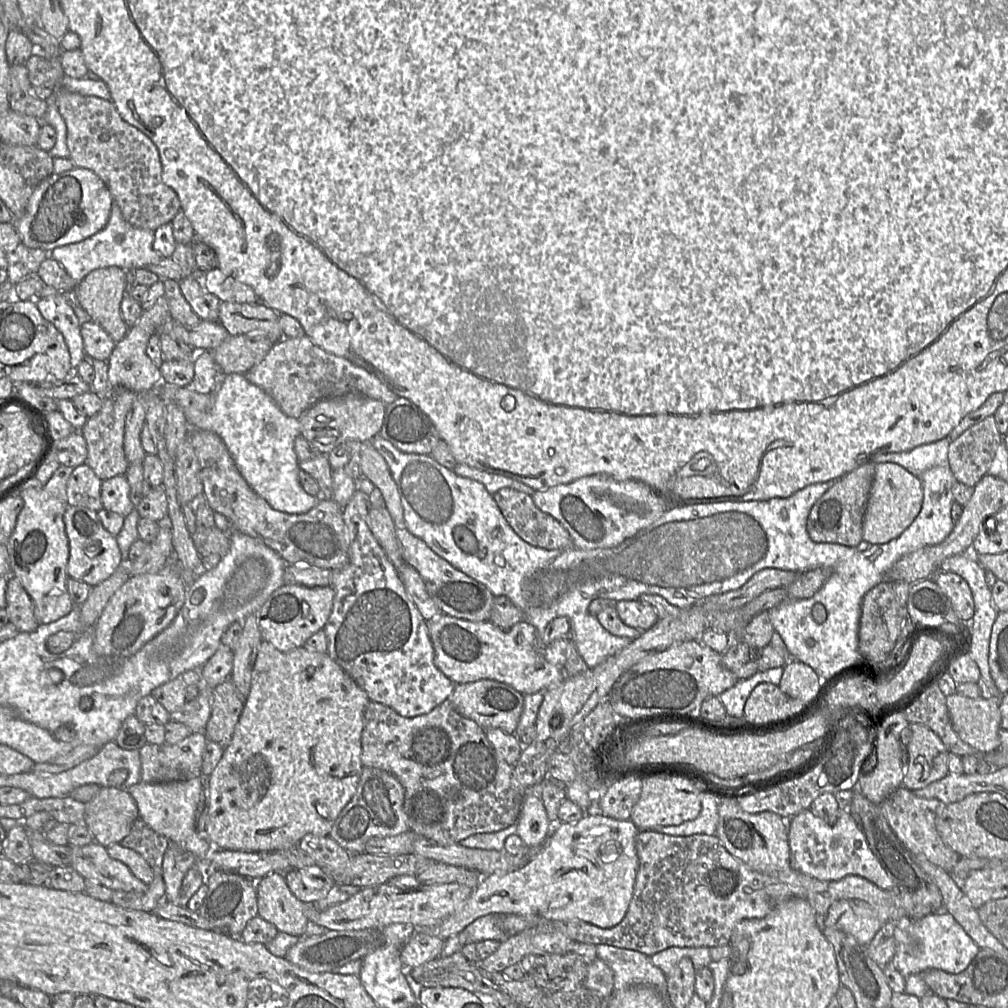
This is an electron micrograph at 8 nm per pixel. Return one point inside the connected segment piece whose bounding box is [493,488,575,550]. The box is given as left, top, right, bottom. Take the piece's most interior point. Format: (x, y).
(539, 529)

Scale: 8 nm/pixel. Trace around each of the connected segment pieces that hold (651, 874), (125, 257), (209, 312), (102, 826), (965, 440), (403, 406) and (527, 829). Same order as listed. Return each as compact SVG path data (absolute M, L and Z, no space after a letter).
M640 830L635 847L639 868L625 917L611 928L600 928L578 919L566 921L565 932L573 941L635 950L647 956L670 947L726 946L740 921L763 919L791 898L806 900L817 918L825 918L835 902L849 900L876 911L885 923L911 921L894 888L882 890L859 876L821 881L793 868L778 874L760 873L733 857L716 835L670 836Z
M113 199L109 220L102 230L83 241L56 247L49 252L49 257L59 262L71 278L79 283L91 271L99 268L117 266L130 271L157 264L164 257L154 250L153 241L154 231L129 224Z
M201 274L179 281L181 291L193 311L204 321L218 321L221 300L210 293L201 280Z
M107 786L85 803L83 823L94 842L107 848L120 843L138 818L138 808L130 793L123 787Z
M992 415L967 428L949 444L949 468L959 483L975 487L988 474L1002 437Z
M404 397L386 406L379 435L402 452L424 455L430 455L441 439L429 417Z
M533 794L525 796L517 824L517 835L528 848L543 845L553 830L541 797Z

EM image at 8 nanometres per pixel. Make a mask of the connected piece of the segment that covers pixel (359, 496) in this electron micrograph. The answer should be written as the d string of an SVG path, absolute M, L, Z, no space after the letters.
M357 489L343 508L343 519L349 535L349 561L338 570L332 570L331 587L335 591L332 612L323 628L327 636L327 653L344 671L362 688L368 695L370 701L382 703L395 710L404 717L416 717L427 714L436 706L449 699L454 691L455 683L445 676L434 663L434 648L429 636L429 623L423 618L422 614L408 595L404 584L399 576L397 569L387 557L385 551L373 535L369 527L369 503L368 496Z

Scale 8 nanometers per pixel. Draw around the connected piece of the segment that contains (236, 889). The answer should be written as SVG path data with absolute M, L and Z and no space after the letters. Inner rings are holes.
M215 871L206 877L207 894L197 911L213 925L215 930L223 931L232 937L239 937L247 923L257 916L257 896L254 881L243 876Z

